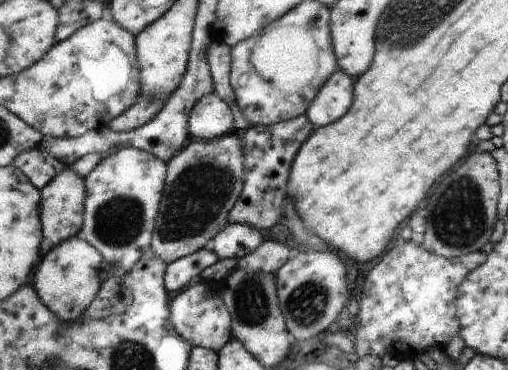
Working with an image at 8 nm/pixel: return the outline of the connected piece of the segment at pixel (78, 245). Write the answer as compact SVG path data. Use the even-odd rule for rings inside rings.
M80 235L72 237L70 241L62 241L56 249L52 249L48 255L42 257L40 267L34 273L32 287L38 291L42 301L64 321L78 321L86 309L94 303L98 293L102 291L102 285L114 275L112 265L106 261L106 257L86 239Z

